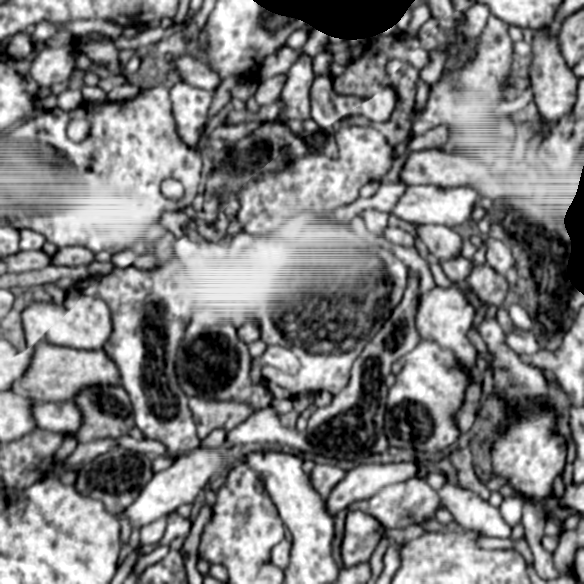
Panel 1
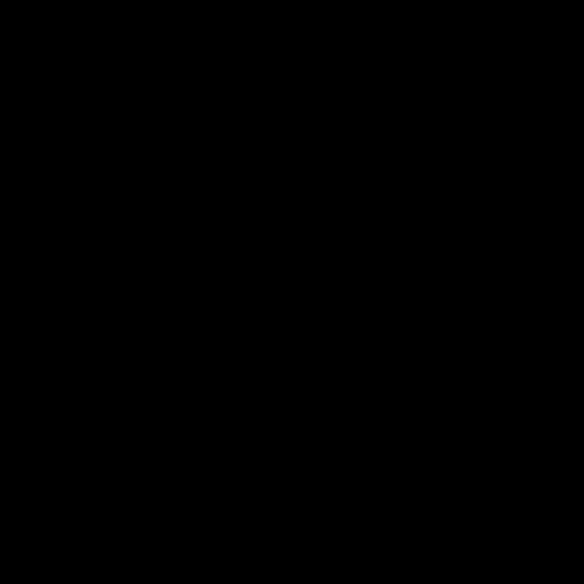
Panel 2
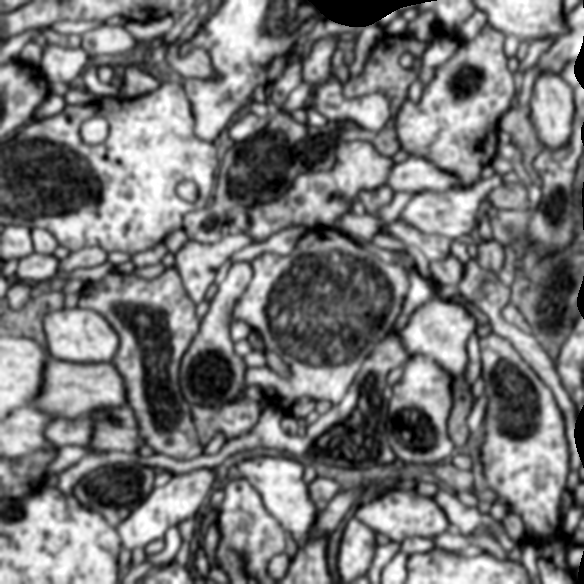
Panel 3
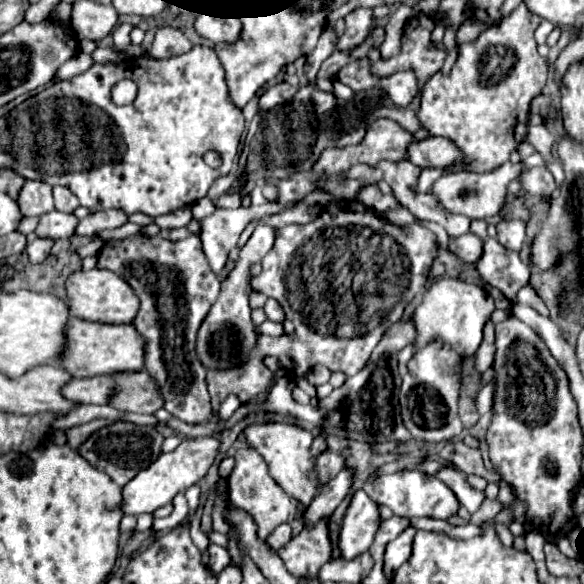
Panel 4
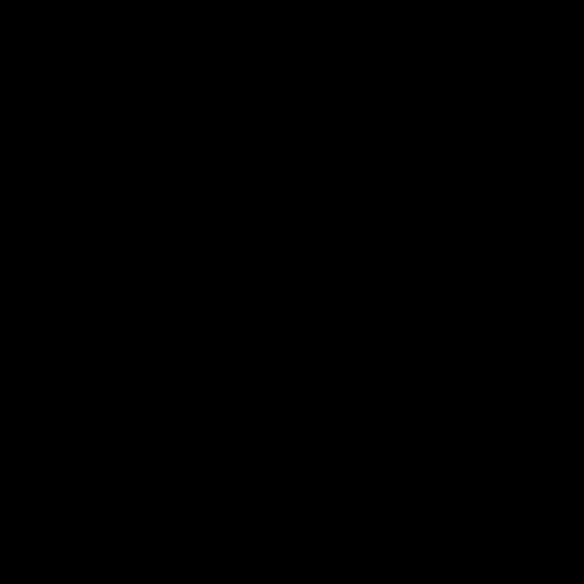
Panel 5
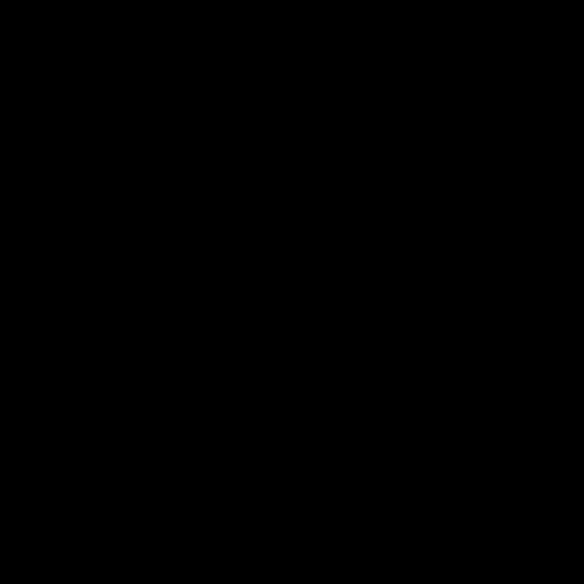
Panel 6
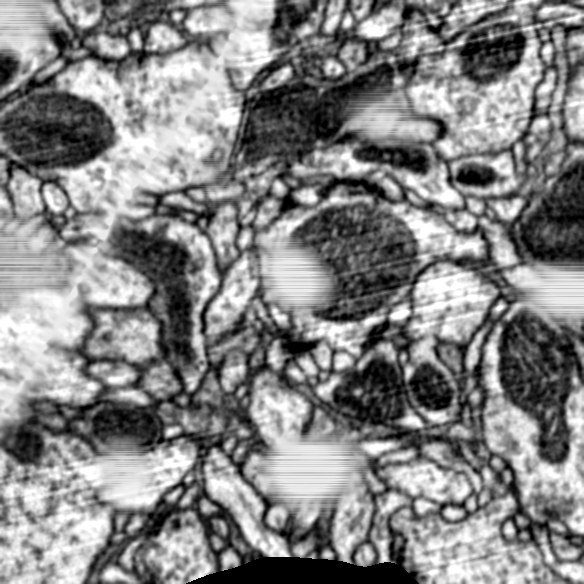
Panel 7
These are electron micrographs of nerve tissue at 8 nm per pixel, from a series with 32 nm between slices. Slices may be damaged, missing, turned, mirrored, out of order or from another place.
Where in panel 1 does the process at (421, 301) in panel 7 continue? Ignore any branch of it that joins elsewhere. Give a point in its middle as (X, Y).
(444, 315)

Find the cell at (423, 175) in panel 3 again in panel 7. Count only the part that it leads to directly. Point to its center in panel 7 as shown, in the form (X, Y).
(423, 131)

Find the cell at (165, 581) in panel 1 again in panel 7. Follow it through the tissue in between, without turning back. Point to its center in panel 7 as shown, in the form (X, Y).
(177, 561)

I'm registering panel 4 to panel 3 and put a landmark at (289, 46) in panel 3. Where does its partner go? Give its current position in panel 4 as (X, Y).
(322, 18)

